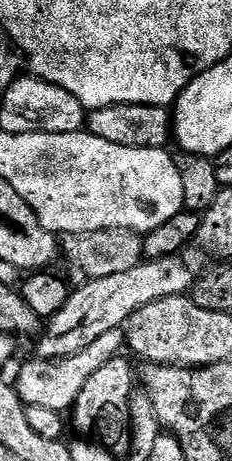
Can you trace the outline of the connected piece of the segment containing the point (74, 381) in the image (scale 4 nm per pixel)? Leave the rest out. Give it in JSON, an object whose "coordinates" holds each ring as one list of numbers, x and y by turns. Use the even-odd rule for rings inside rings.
{"coordinates":[[121,330,104,333,88,349,80,349,80,353,68,355,65,359,40,359,31,358,31,363,26,363,18,371,16,388,19,397,26,407,47,407,59,413,66,413,73,408,76,397,80,395,80,389,84,389,88,377,96,373,96,369,108,365,108,361,119,358,124,347,124,335]]}

